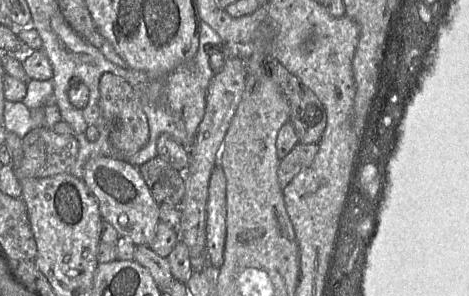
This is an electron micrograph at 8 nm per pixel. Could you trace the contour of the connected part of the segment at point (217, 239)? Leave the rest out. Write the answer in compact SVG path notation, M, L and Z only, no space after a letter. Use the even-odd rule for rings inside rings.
M218 164L210 177L206 211L206 250L209 263L216 269L224 262L226 216L226 177Z

